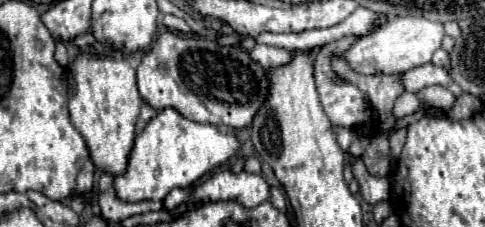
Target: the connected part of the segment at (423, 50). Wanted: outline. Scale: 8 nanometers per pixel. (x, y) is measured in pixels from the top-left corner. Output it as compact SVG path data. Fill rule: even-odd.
M394 17L374 33L360 37L344 57L348 65L362 75L404 73L408 69L430 63L432 53L440 49L444 35L444 23L440 21L432 21L426 17Z

